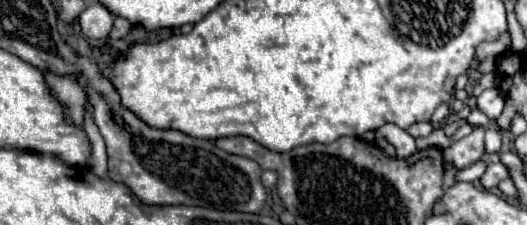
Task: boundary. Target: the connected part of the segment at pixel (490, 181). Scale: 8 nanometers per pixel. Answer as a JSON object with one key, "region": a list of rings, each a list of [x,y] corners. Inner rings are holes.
{"region":[[[490,163],[488,169],[486,169],[486,173],[484,173],[484,177],[480,179],[480,183],[482,183],[484,189],[494,189],[506,177],[510,177],[506,165],[502,165],[502,163]]]}

